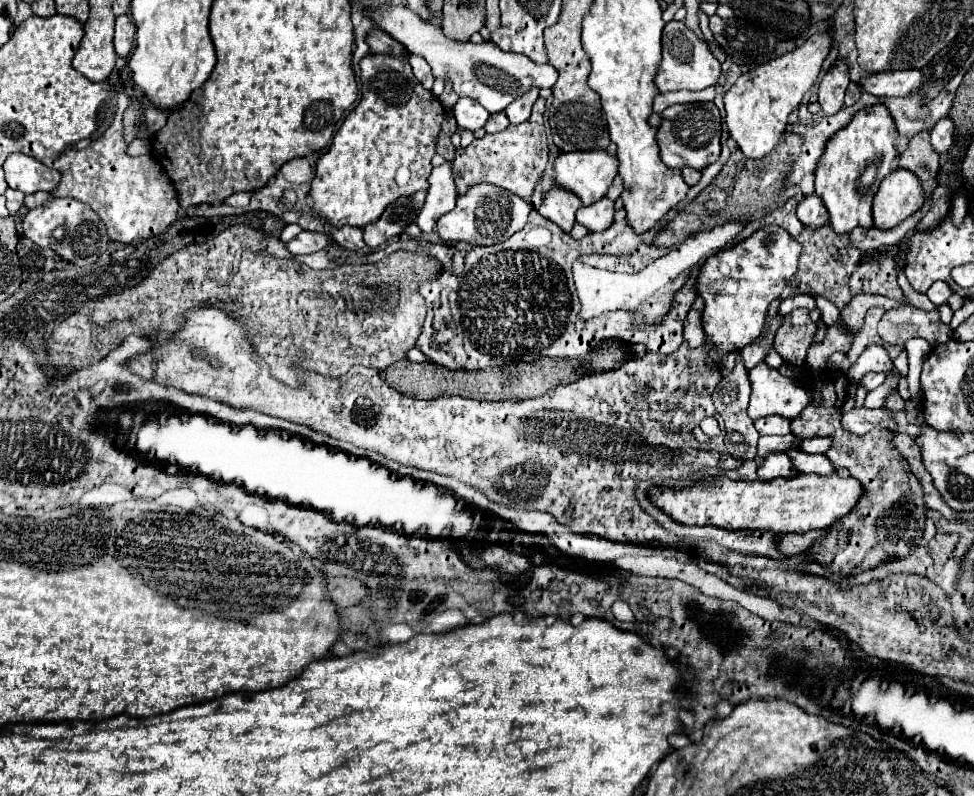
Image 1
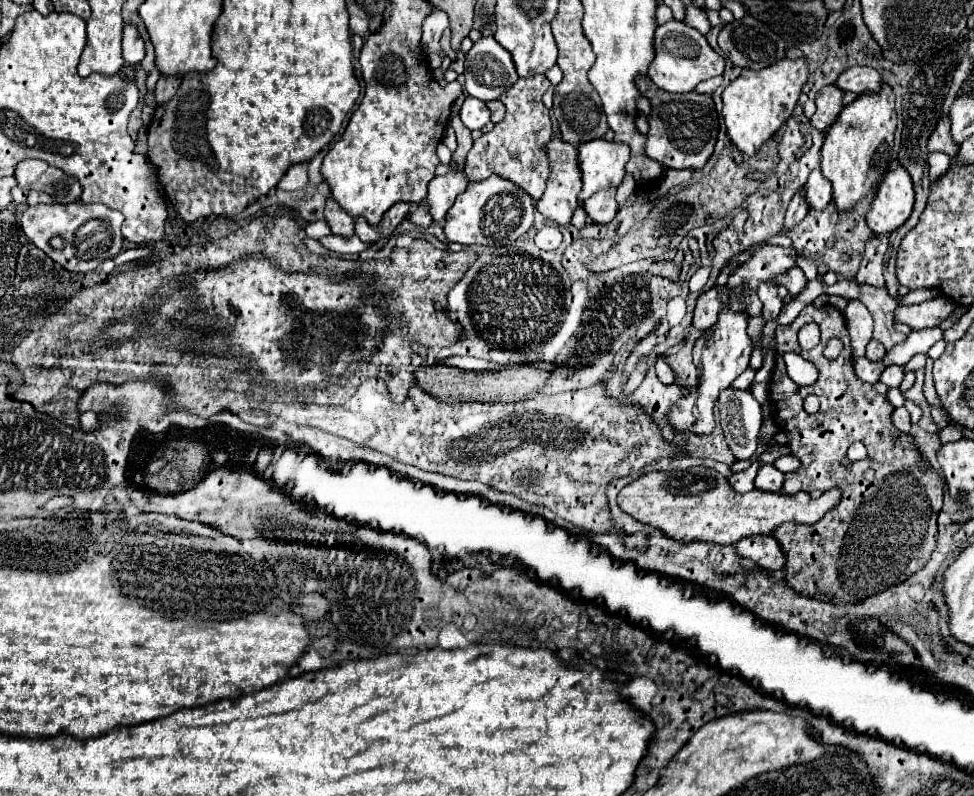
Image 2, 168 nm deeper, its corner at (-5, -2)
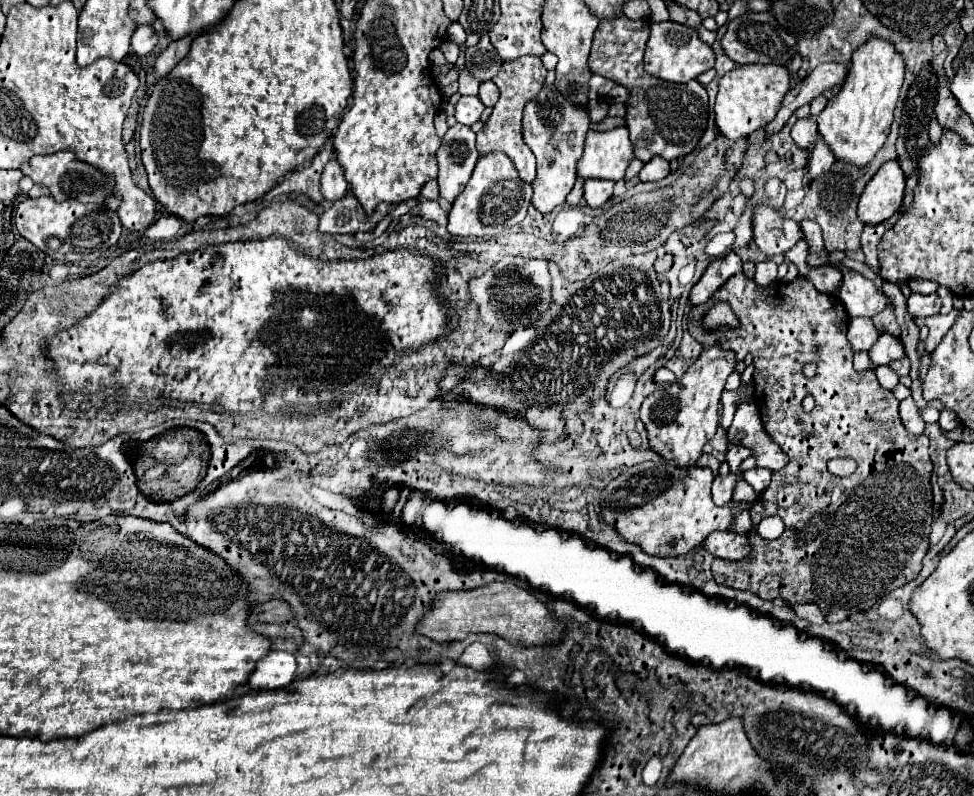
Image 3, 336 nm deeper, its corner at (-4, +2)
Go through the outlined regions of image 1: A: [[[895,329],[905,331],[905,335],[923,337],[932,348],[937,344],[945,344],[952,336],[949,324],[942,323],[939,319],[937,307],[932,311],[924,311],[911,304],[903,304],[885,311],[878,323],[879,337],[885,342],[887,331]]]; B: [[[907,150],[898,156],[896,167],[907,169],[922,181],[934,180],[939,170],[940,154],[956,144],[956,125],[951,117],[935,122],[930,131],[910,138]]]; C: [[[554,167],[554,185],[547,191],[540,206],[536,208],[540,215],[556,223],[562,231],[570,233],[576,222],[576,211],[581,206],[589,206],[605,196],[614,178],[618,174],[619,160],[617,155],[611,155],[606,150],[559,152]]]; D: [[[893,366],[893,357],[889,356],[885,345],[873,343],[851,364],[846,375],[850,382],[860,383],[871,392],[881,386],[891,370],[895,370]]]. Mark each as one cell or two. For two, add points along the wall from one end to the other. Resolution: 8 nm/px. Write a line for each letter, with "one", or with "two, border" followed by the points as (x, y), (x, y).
A: one
B: two, border (929, 131), (929, 143), (939, 154)
C: two, border (554, 184), (556, 183), (574, 192), (583, 205)
D: two, border (888, 373), (882, 371), (868, 372), (860, 382)

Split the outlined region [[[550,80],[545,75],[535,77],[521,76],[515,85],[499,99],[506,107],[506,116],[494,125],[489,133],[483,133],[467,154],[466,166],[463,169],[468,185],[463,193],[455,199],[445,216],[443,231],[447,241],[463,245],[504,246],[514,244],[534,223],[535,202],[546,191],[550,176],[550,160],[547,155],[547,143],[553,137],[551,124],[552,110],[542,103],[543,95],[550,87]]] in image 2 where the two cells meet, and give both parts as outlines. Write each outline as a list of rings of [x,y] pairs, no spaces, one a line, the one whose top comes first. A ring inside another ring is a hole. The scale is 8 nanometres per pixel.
[[[545,75],[535,77],[521,76],[515,85],[499,99],[506,107],[506,116],[494,125],[489,133],[483,133],[467,154],[466,166],[463,169],[470,183],[485,181],[494,176],[503,177],[526,191],[537,202],[546,191],[550,176],[550,160],[547,155],[547,143],[553,137],[551,124],[552,110],[542,103],[543,95],[550,87],[550,80]]]
[[[492,175],[485,181],[468,182],[466,190],[455,199],[445,216],[443,231],[447,241],[461,243],[463,245],[504,246],[514,244],[519,237],[526,233],[534,223],[535,201],[526,191],[520,189],[503,177]]]

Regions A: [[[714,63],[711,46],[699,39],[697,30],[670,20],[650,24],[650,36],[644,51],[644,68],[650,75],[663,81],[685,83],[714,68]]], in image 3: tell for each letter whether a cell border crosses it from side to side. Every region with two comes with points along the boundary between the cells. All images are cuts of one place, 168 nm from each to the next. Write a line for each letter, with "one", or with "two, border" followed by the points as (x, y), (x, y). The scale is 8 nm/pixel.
A: one

